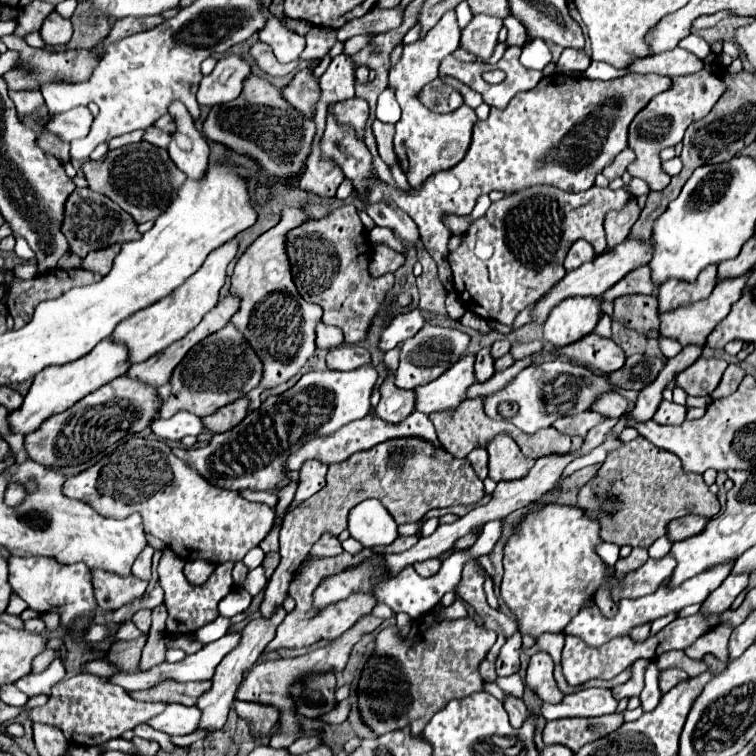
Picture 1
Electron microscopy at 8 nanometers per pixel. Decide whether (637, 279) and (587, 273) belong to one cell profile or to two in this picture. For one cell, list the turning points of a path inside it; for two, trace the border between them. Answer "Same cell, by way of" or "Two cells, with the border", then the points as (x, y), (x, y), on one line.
Two cells, with the border (601, 297), (608, 288), (611, 288), (618, 280), (624, 278), (628, 272), (647, 265)

